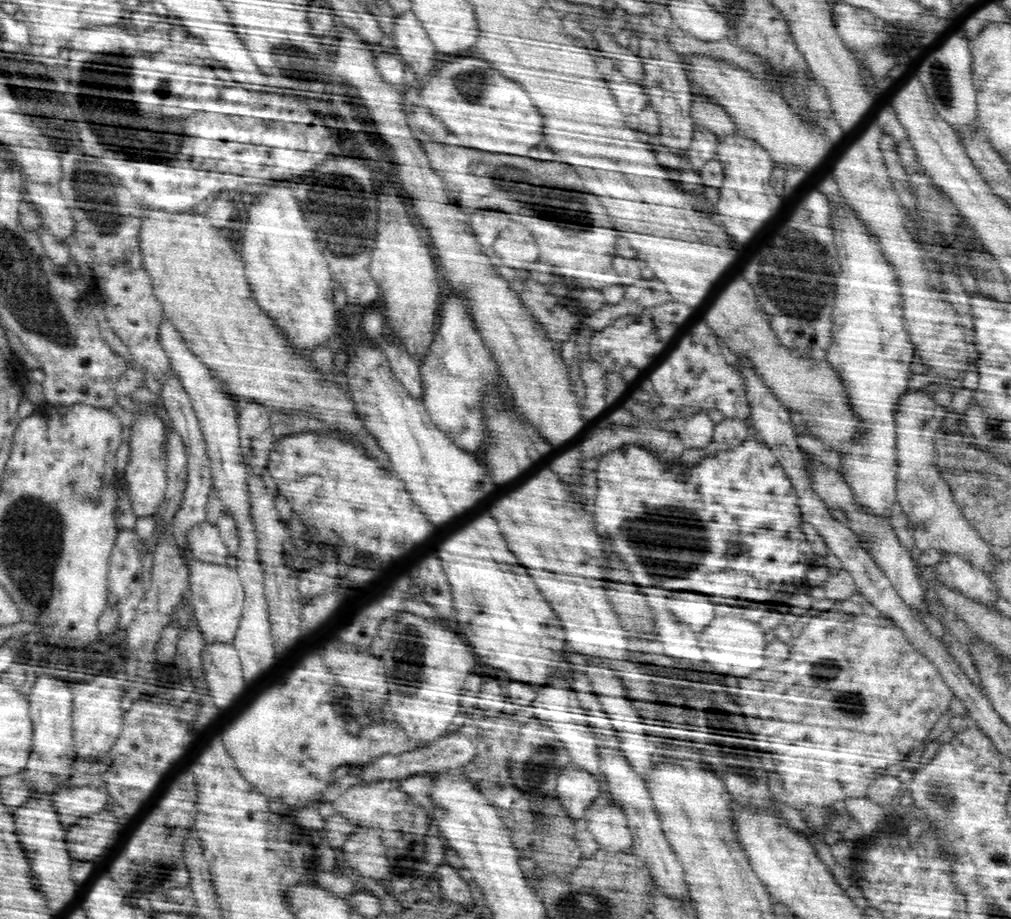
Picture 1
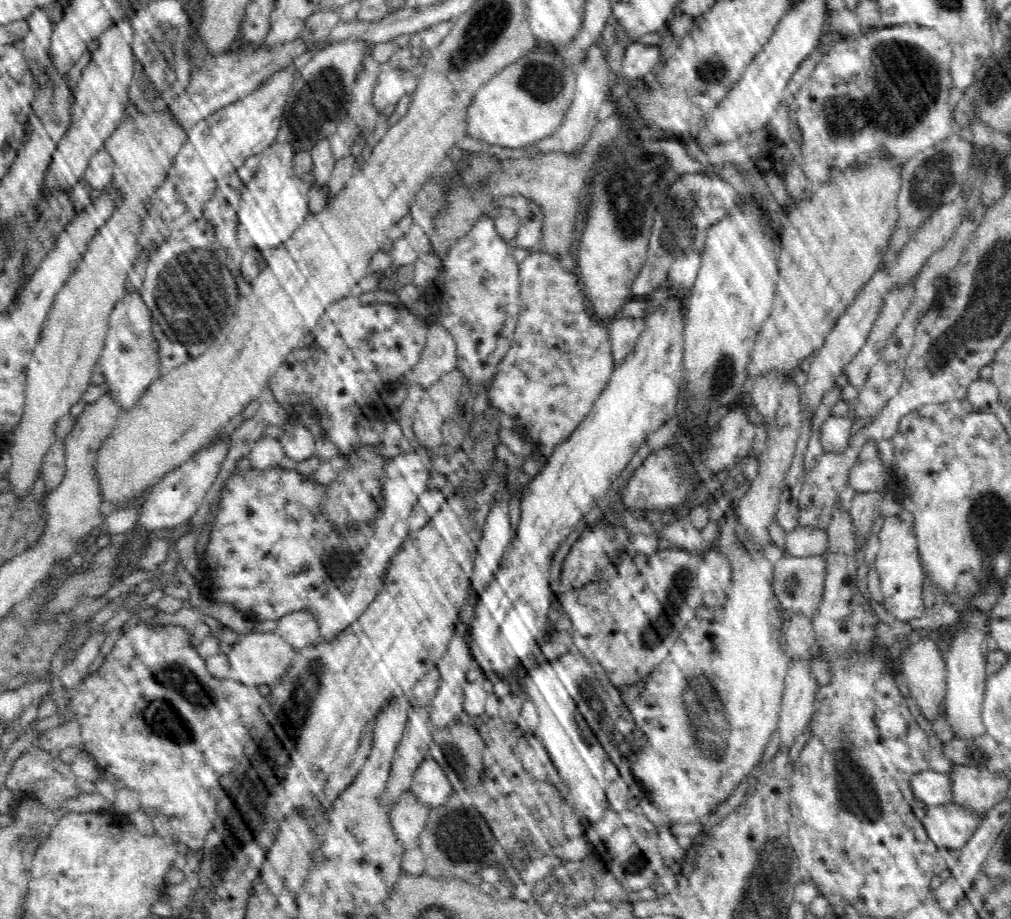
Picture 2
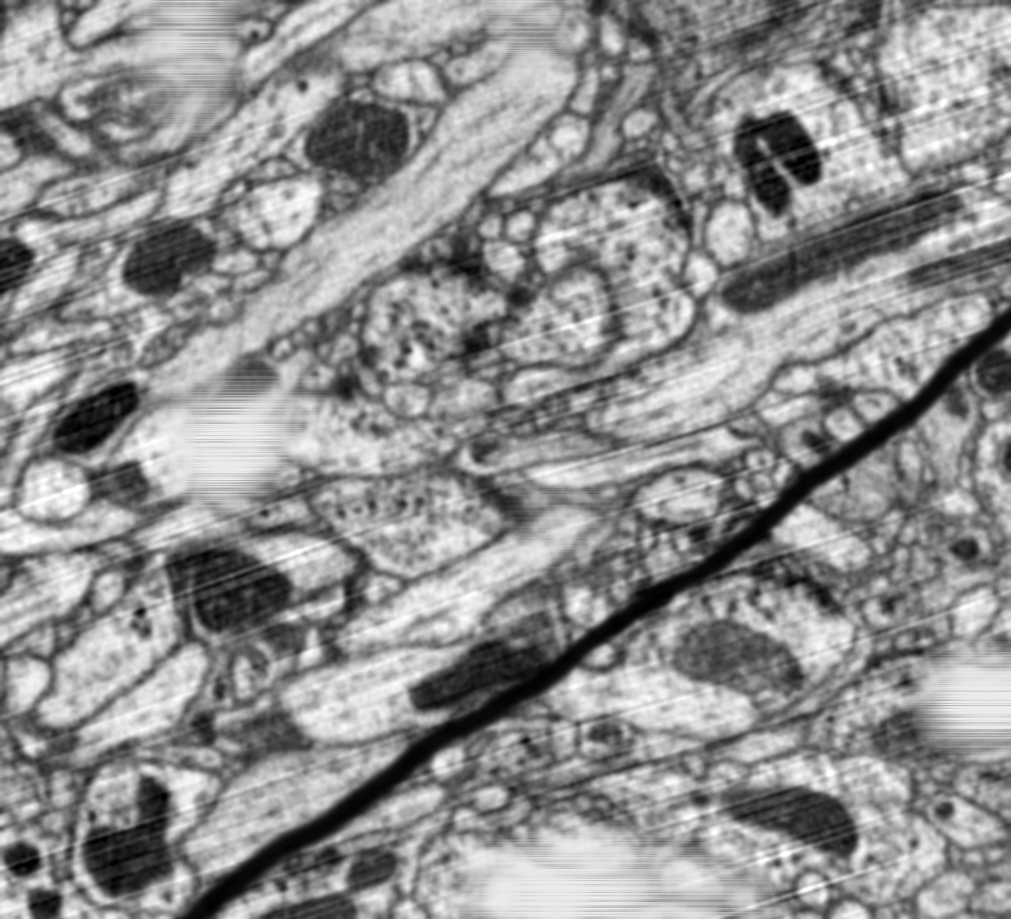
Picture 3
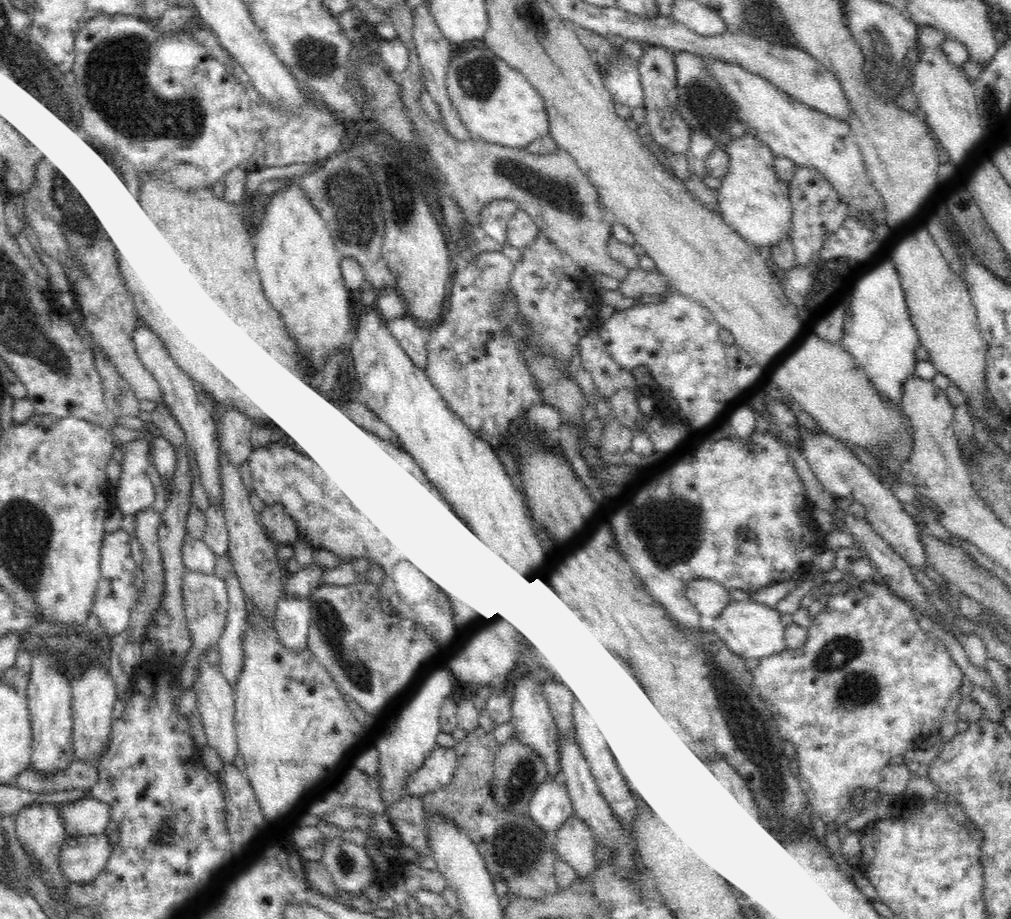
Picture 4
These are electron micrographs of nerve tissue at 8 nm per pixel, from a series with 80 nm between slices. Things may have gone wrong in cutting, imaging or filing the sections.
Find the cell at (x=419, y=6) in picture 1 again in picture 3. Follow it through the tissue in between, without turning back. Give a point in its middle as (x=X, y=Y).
(x=50, y=488)

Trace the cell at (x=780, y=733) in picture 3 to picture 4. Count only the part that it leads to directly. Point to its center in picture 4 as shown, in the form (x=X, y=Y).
(x=216, y=706)

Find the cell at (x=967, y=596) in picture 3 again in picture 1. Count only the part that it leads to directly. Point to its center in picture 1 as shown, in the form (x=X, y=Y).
(x=326, y=911)

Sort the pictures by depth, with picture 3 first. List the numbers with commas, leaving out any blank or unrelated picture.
3, 2, 4, 1

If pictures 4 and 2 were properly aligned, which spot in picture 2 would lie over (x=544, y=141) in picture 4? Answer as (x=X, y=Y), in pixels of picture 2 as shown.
(x=478, y=138)

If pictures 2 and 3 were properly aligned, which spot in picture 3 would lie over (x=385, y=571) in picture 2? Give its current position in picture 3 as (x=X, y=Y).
(x=636, y=364)

